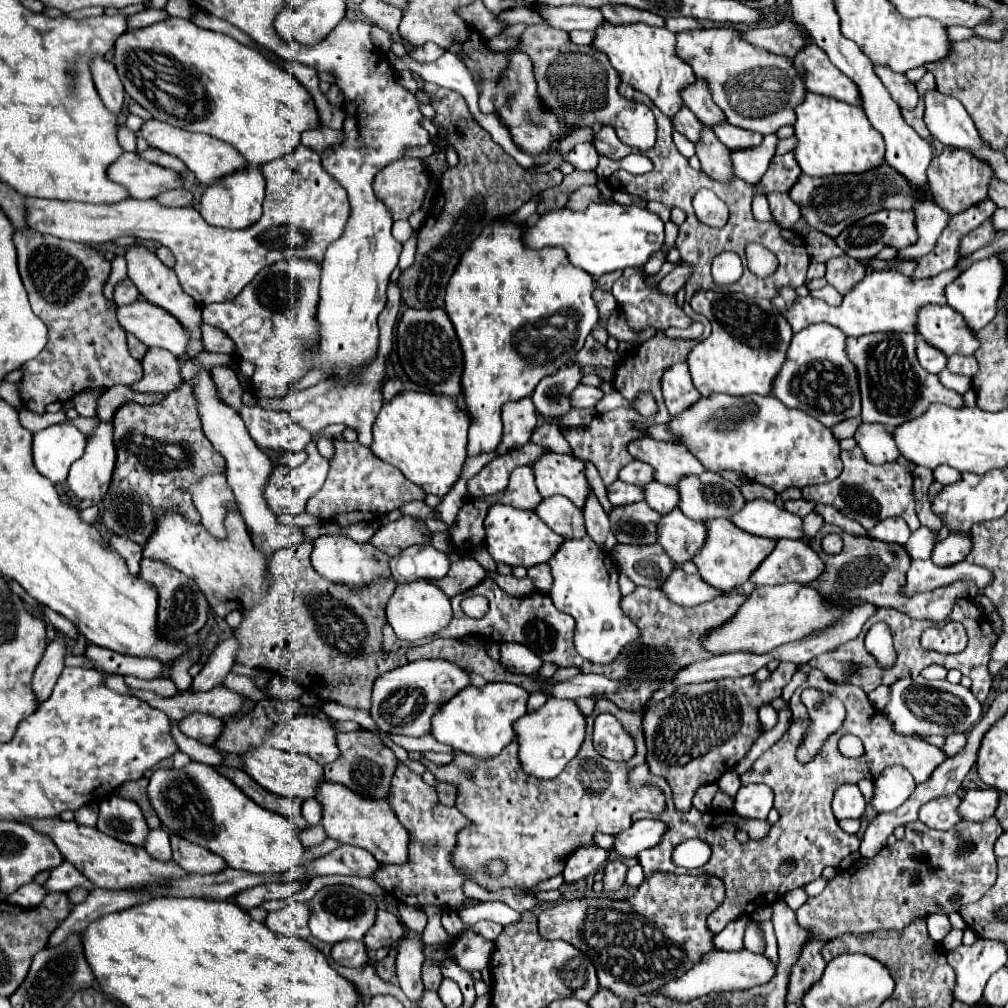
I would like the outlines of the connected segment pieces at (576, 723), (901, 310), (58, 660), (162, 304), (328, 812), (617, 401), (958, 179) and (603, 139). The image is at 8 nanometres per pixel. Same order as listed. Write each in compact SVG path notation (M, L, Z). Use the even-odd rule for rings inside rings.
M549 698L545 706L541 706L537 712L525 714L515 722L515 734L519 744L517 756L521 762L521 770L527 776L539 780L553 780L563 772L567 762L579 752L581 742L585 738L585 716L579 712L573 700Z
M961 268L945 270L933 278L913 280L895 270L873 272L861 280L849 294L845 294L841 306L829 306L823 300L815 300L811 296L797 298L785 312L793 332L803 330L815 322L827 322L839 326L847 336L863 336L873 332L915 332L917 314L927 304L947 304L945 302L945 286L953 282L961 274Z
M57 634L55 640L47 646L43 660L35 668L33 674L33 686L31 690L35 692L37 704L45 702L51 696L51 690L63 672L63 658L65 658L65 644L63 644L63 634Z
M139 244L131 246L129 252L127 252L127 256L125 256L125 260L127 260L129 276L131 276L133 284L139 288L139 292L145 296L145 300L149 300L151 304L155 304L159 308L165 308L189 332L189 346L187 346L187 350L185 350L183 356L187 360L195 360L201 352L205 352L203 342L201 342L201 306L195 304L195 300L181 290L175 272L171 268L163 266L163 262L159 262L159 258L153 252L149 252L147 248L141 248Z
M323 780L323 786L317 790L317 800L323 804L323 820L321 826L325 834L341 844L359 846L373 854L379 864L407 864L409 862L409 834L401 826L399 818L391 810L385 800L369 800L345 786L335 786Z
M611 392L611 394L605 394L599 404L595 406L597 412L609 412L609 410L615 410L619 406L625 406L625 398L619 394L619 392Z
M943 150L941 156L931 160L927 176L929 176L929 186L931 186L935 202L943 210L947 210L947 214L959 214L987 198L993 170L985 162L971 156L967 150Z
M603 126L601 132L595 136L595 148L597 148L599 156L607 156L611 160L621 160L621 158L625 158L627 154L633 152L633 148L623 144L617 138L615 130L609 128L609 126Z

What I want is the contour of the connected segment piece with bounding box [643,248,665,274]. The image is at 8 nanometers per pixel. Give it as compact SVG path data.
M663 248L663 250L659 250L659 252L657 252L657 256L653 254L653 258L643 266L643 272L645 272L645 274L657 274L657 272L661 270L663 262L665 262L665 248Z

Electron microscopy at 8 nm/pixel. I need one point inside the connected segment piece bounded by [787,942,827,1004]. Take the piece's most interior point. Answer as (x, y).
(810, 965)

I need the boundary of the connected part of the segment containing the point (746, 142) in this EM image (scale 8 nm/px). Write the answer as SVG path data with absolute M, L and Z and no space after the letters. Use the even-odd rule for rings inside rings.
M729 122L725 124L719 124L713 128L715 136L731 150L749 150L749 148L755 148L759 146L759 142L763 140L761 134L755 134L755 132L749 132L749 130L743 130L743 128L737 128Z

